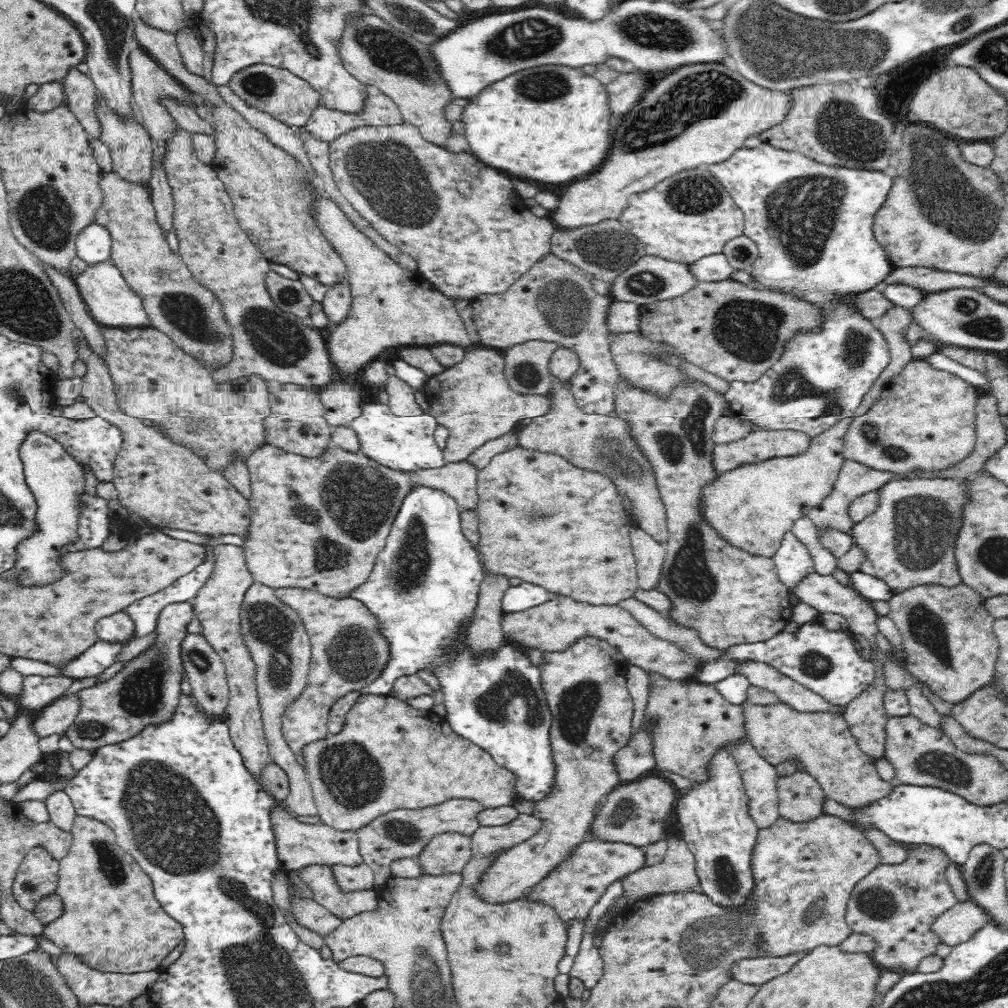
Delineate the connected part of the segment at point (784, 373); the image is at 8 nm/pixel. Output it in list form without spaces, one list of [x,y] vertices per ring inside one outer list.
[[[761,143],[754,148],[742,147],[738,148],[731,158],[725,162],[706,166],[710,174],[720,182],[726,189],[726,192],[734,199],[736,206],[740,208],[744,215],[743,236],[752,239],[757,244],[759,250],[758,258],[751,264],[748,272],[752,275],[753,286],[763,288],[764,290],[775,290],[782,294],[795,296],[804,302],[811,302],[817,306],[823,313],[823,323],[819,331],[800,331],[791,339],[788,339],[784,345],[784,353],[777,361],[777,365],[773,365],[772,369],[767,371],[757,382],[740,383],[733,381],[729,383],[728,393],[725,395],[726,401],[733,415],[744,415],[752,422],[760,420],[811,420],[812,418],[820,418],[820,416],[840,416],[852,417],[856,413],[856,409],[860,406],[860,402],[864,400],[864,396],[868,394],[880,374],[890,365],[890,348],[888,342],[884,339],[884,335],[877,328],[877,323],[866,317],[862,317],[854,305],[848,303],[846,296],[854,296],[862,290],[870,290],[878,287],[878,284],[888,276],[888,272],[893,270],[894,265],[887,257],[884,247],[875,239],[873,233],[874,216],[882,204],[886,202],[886,196],[892,188],[892,178],[885,175],[879,170],[860,170],[859,168],[844,168],[828,166],[820,164],[799,152],[791,150],[780,150],[774,148],[768,143]]]

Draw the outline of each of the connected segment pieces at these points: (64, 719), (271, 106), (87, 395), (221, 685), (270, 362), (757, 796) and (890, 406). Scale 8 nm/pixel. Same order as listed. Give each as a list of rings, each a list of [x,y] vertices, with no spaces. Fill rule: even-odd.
[[[76,694],[57,699],[43,708],[40,716],[32,722],[32,732],[38,738],[62,734],[74,722],[79,711],[79,698]]]
[[[252,64],[236,72],[227,85],[248,105],[268,113],[289,127],[305,127],[312,112],[322,107],[320,93],[308,81],[293,72],[267,64]]]
[[[81,334],[76,338],[76,347],[79,359],[88,367],[88,372],[81,378],[80,399],[96,412],[96,416],[118,427],[122,433],[121,449],[113,469],[113,484],[118,491],[117,500],[128,509],[123,520],[136,526],[137,530],[150,522],[162,528],[198,534],[238,534],[245,537],[251,519],[247,499],[221,472],[210,469],[204,459],[188,447],[145,426],[142,420],[124,414],[118,406],[114,382],[103,360],[94,354]]]
[[[202,634],[184,637],[180,650],[181,663],[192,688],[191,693],[196,697],[205,712],[224,715],[230,698],[230,689],[227,683],[227,672],[221,656],[207,643]]]
[[[179,128],[166,142],[167,156],[162,165],[174,197],[172,228],[178,239],[182,261],[192,276],[204,287],[208,287],[218,301],[234,337],[233,360],[212,375],[216,385],[236,383],[249,376],[258,375],[268,384],[294,384],[320,393],[330,384],[338,383],[343,376],[331,362],[328,347],[319,333],[319,329],[306,326],[299,316],[279,310],[271,299],[266,284],[269,260],[256,248],[250,237],[240,228],[235,217],[234,203],[227,193],[224,183],[219,179],[211,165],[204,164],[196,157],[192,146],[192,134]]]
[[[748,739],[736,742],[732,755],[745,786],[750,816],[759,829],[772,826],[780,817],[775,766],[762,758]]]
[[[912,358],[904,369],[885,386],[880,399],[863,416],[852,420],[843,441],[845,459],[856,461],[876,470],[896,474],[913,470],[937,471],[954,466],[970,456],[975,449],[976,411],[981,392],[958,376],[934,369],[927,360]]]

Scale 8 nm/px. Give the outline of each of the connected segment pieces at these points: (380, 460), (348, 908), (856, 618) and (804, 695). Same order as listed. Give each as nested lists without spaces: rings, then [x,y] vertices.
[[[416,392],[416,403],[422,408],[423,414],[414,417],[394,416],[390,407],[380,402],[366,403],[359,419],[355,419],[349,425],[359,439],[363,455],[375,460],[381,466],[401,472],[416,472],[424,468],[444,466],[447,462],[443,458],[443,451],[434,441],[436,419],[430,414],[423,392]]]
[[[313,865],[298,870],[299,876],[312,889],[315,902],[330,913],[346,920],[357,914],[378,910],[380,896],[376,890],[354,890],[342,893],[332,873],[332,866]]]
[[[816,571],[807,574],[799,583],[795,584],[793,593],[801,600],[810,606],[823,612],[834,612],[841,614],[846,618],[848,630],[851,634],[858,634],[867,638],[874,644],[874,634],[878,633],[876,618],[878,613],[872,607],[870,601],[865,599],[857,590],[851,587],[840,584],[832,575],[820,575]]]
[[[756,661],[735,662],[735,674],[749,680],[751,686],[773,692],[781,702],[798,712],[832,712],[844,714],[846,706],[833,706],[813,690],[792,680],[769,664]]]

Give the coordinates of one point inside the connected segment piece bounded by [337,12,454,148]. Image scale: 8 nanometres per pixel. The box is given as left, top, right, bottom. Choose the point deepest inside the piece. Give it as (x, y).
(377, 54)

